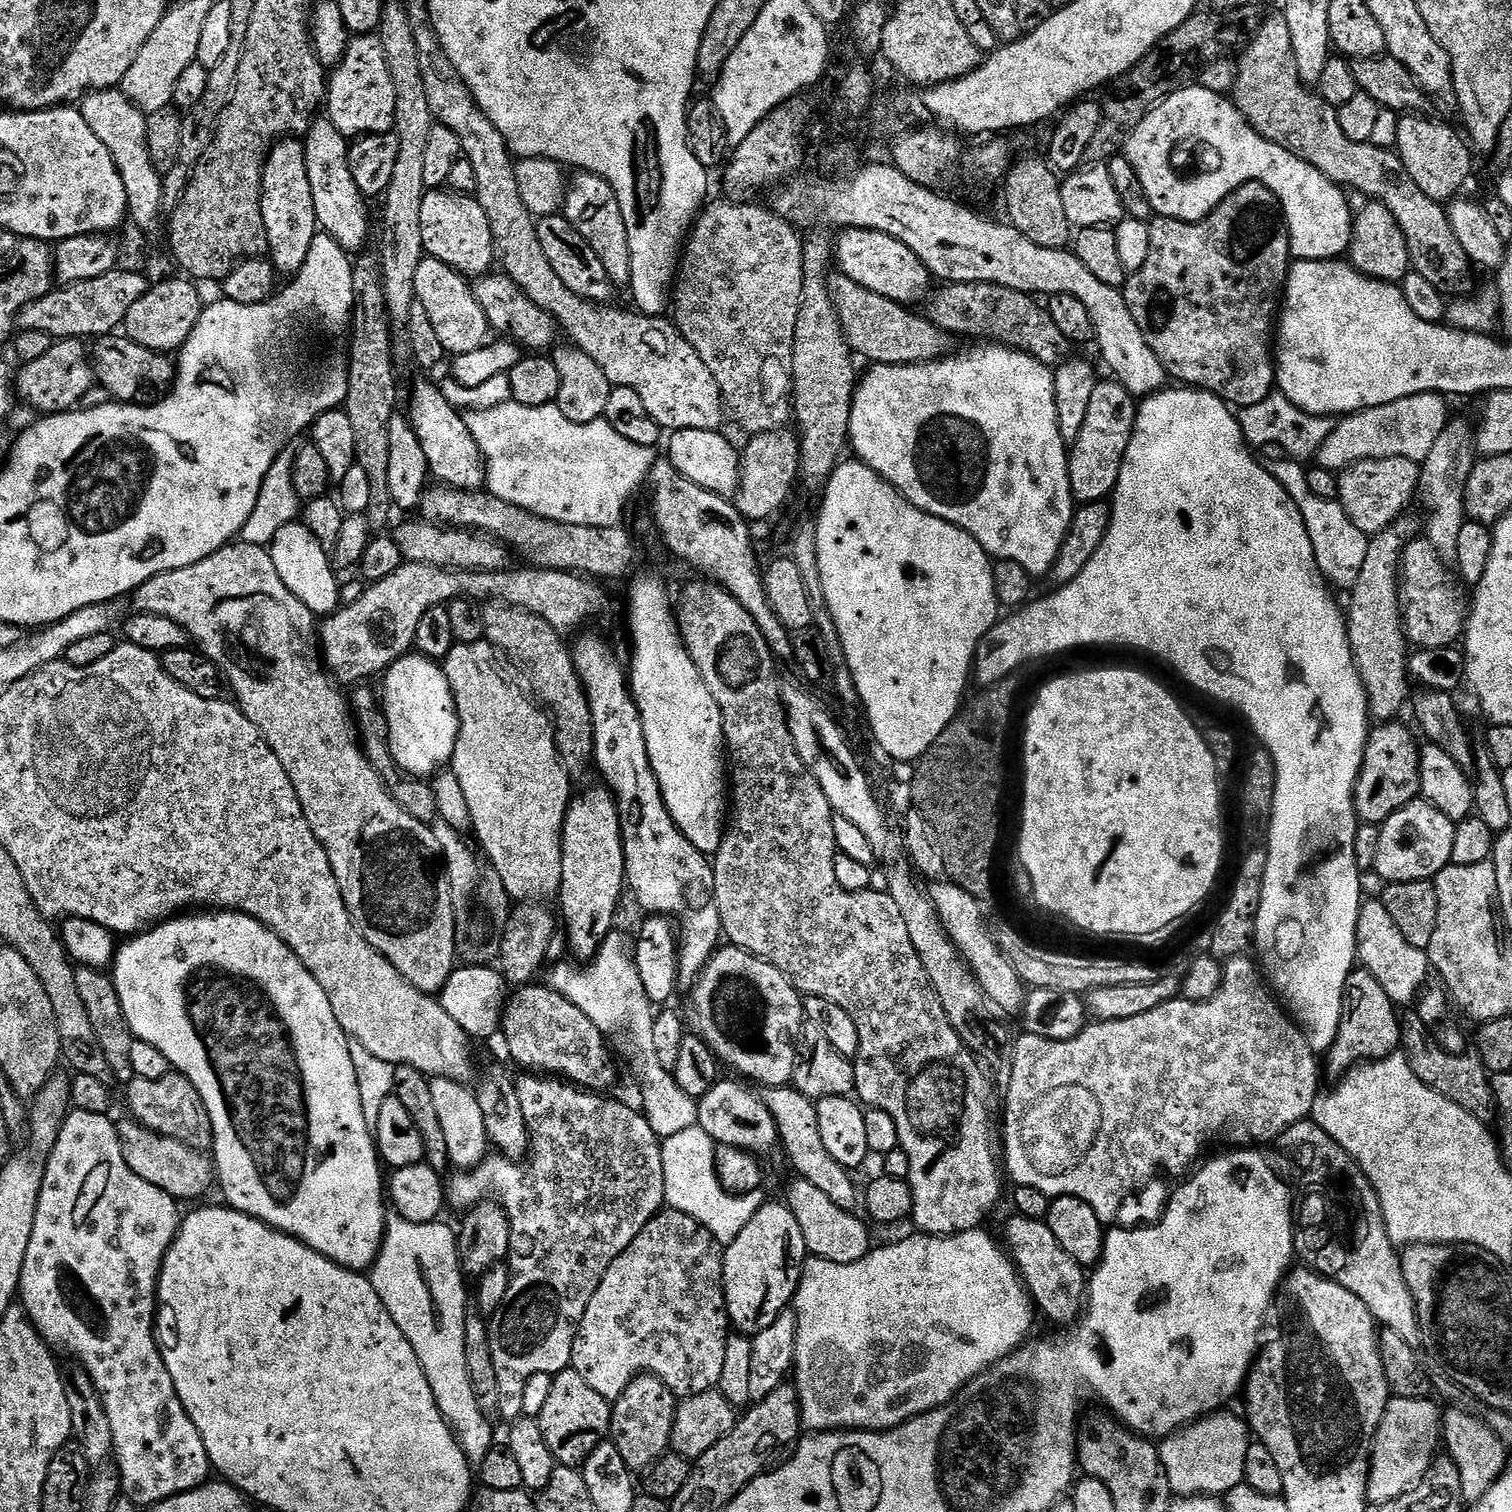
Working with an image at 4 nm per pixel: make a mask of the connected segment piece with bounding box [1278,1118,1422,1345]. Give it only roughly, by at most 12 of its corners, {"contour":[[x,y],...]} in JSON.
{"contour":[[1311,1118],[1300,1167],[1296,1250],[1419,1345],[1402,1256],[1364,1171]]}

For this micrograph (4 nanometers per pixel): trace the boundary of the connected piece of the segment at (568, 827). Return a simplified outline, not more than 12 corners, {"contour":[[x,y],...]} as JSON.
{"contour":[[607,787],[568,805],[558,912],[592,961],[626,892]]}

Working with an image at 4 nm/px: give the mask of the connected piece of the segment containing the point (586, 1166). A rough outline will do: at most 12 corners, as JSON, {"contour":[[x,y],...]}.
{"contour":[[515,1081],[526,1162],[446,1180],[493,1196],[511,1280],[488,1326],[500,1416],[571,1365],[610,1262],[662,1211],[639,1107]]}

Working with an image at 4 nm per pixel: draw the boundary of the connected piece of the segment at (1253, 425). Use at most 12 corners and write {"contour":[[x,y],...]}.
{"contour":[[1279,392],[1241,409],[1249,447],[1311,461],[1338,423]]}

